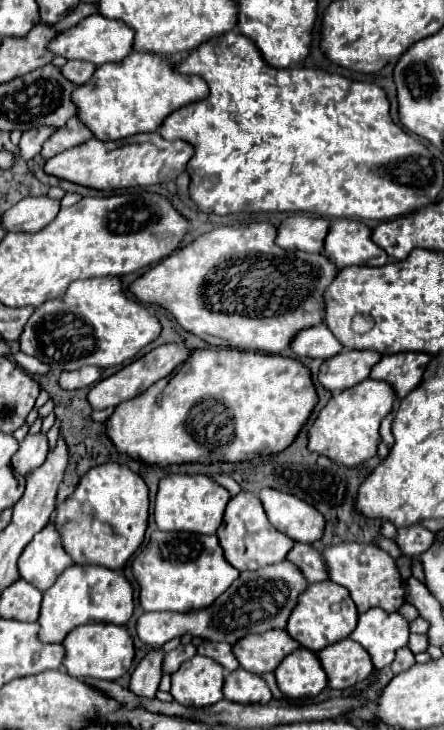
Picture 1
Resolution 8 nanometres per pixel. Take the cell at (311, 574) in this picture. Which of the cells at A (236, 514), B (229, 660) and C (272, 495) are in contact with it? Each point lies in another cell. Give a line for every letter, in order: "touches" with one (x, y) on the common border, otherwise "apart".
A: touches (289, 550)
B: apart
C: touches (304, 542)

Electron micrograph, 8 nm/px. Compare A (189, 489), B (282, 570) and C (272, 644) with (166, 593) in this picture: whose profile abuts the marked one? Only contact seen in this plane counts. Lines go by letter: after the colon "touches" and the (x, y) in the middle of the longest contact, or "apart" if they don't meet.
A: touches (186, 531)
B: touches (195, 608)
C: apart

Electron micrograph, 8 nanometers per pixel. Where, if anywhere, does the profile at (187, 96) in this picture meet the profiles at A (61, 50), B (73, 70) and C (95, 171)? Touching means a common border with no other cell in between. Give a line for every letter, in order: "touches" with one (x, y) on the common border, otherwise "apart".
A: touches (115, 61)
B: touches (89, 79)
C: touches (124, 138)

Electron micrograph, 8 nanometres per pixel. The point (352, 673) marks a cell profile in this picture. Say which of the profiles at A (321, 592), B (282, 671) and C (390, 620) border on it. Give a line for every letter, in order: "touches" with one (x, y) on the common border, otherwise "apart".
A: touches (333, 642)
B: touches (323, 668)
C: touches (365, 650)

